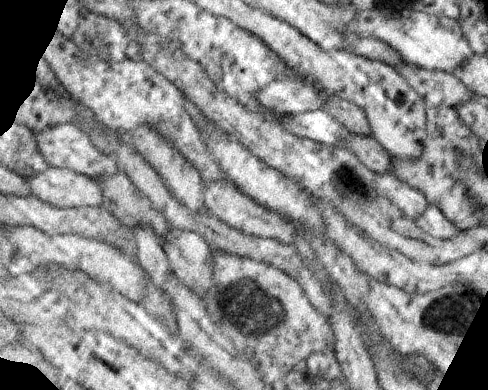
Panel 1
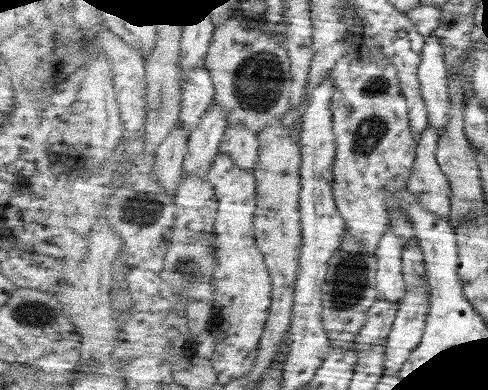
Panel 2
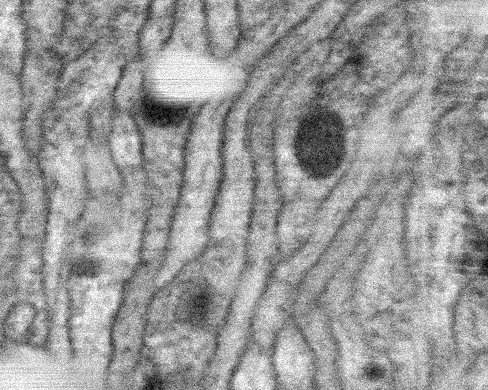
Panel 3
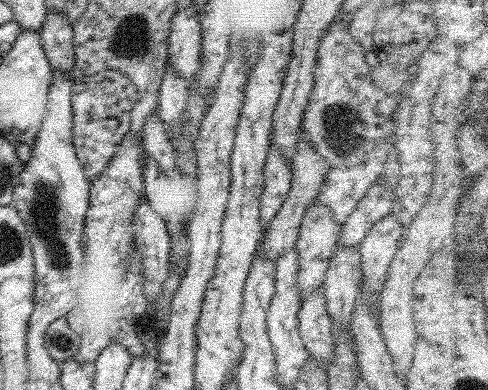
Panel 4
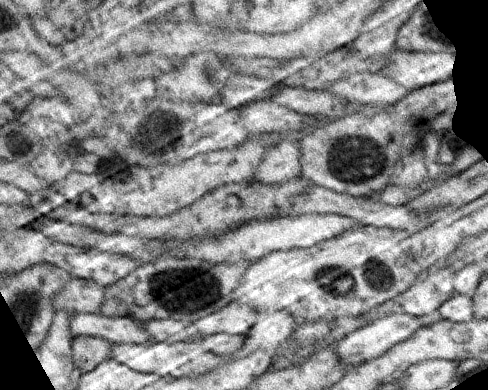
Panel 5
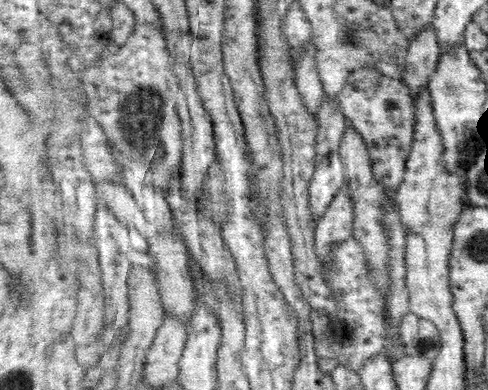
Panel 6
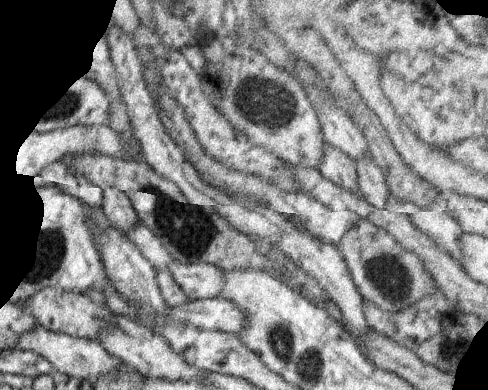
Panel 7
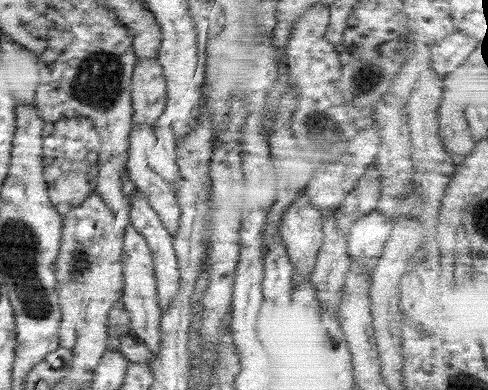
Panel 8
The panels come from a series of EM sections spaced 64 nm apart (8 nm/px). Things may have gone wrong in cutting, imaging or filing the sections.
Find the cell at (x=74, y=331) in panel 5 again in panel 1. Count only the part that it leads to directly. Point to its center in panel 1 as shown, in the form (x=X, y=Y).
(x=412, y=203)

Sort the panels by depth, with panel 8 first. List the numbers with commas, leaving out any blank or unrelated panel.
8, 4, 6, 1, 3, 7, 5, 2

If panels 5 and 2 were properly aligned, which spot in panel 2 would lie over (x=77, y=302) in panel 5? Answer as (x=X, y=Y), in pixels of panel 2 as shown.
(x=337, y=388)

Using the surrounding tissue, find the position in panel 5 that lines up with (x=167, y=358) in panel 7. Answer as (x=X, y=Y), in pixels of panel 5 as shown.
(x=286, y=384)

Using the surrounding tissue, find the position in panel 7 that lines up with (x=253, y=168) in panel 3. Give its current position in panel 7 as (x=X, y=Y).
(x=260, y=171)

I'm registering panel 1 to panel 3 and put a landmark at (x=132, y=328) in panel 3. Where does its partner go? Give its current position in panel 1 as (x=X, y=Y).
(x=161, y=55)

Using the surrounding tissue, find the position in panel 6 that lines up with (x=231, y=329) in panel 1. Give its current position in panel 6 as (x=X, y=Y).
(x=115, y=131)

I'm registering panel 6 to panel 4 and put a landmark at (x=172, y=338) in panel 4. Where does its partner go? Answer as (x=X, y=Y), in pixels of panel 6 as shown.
(x=311, y=343)

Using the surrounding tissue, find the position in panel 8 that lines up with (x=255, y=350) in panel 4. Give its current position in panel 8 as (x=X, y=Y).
(x=246, y=359)

